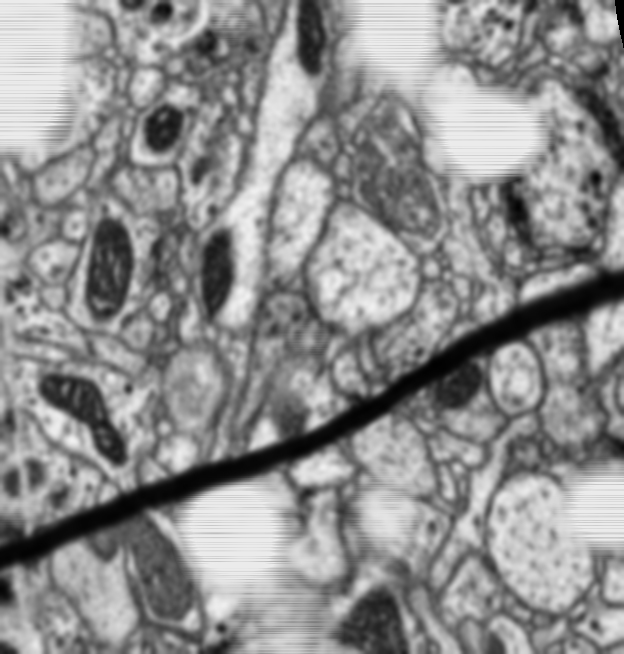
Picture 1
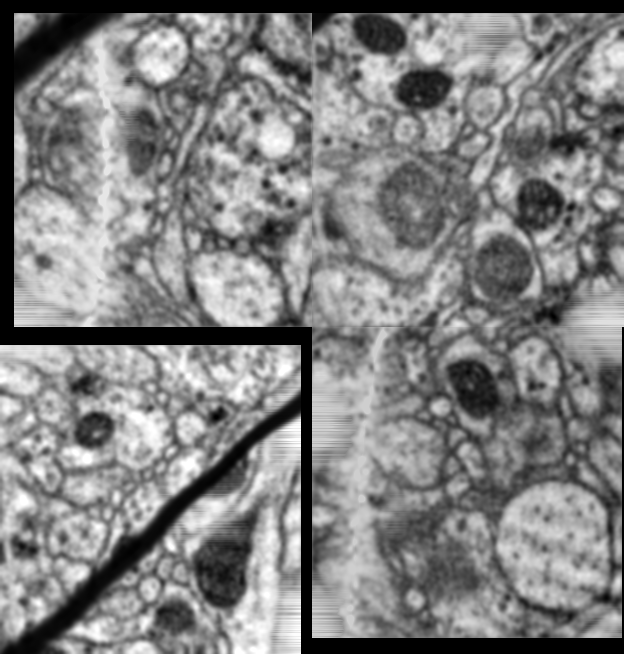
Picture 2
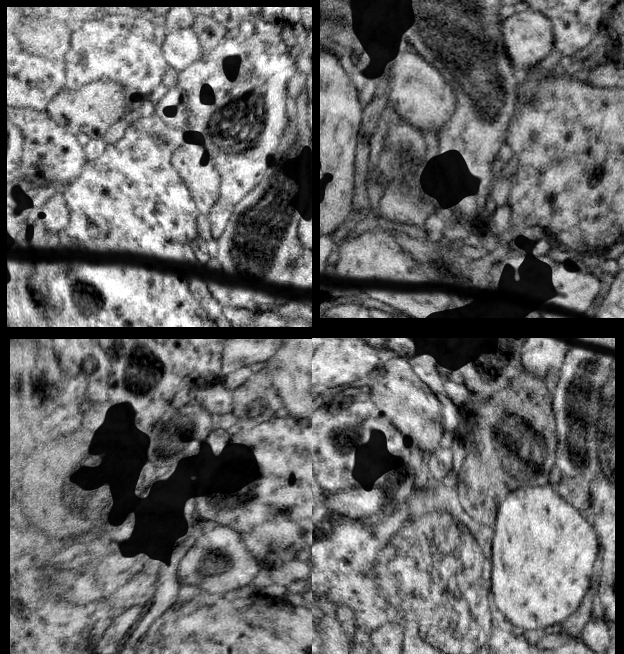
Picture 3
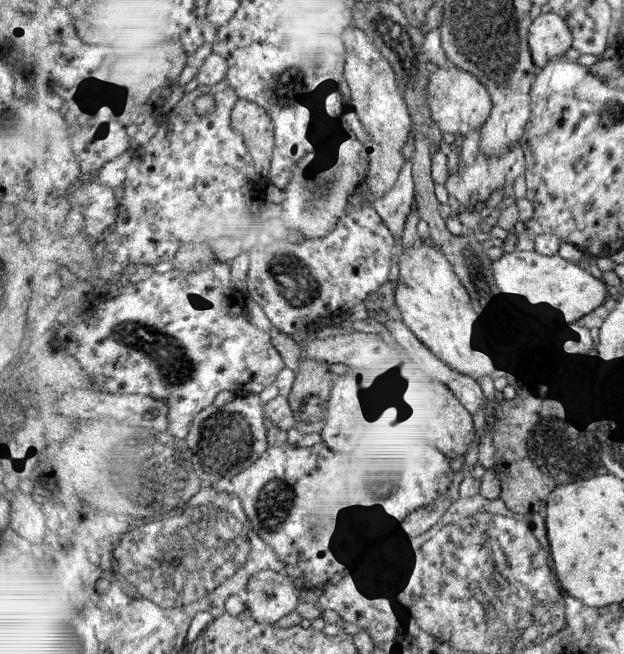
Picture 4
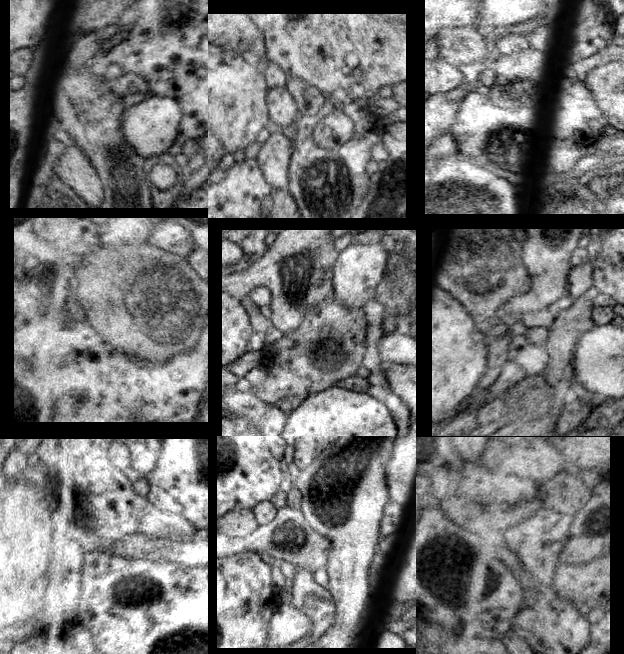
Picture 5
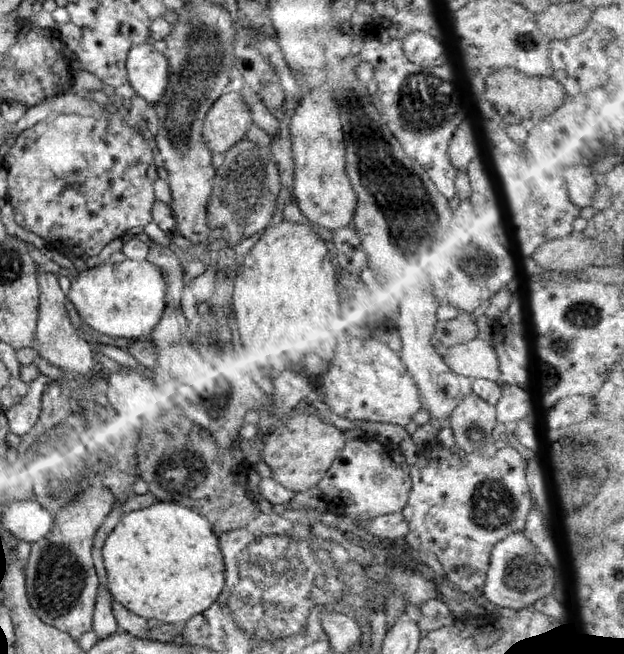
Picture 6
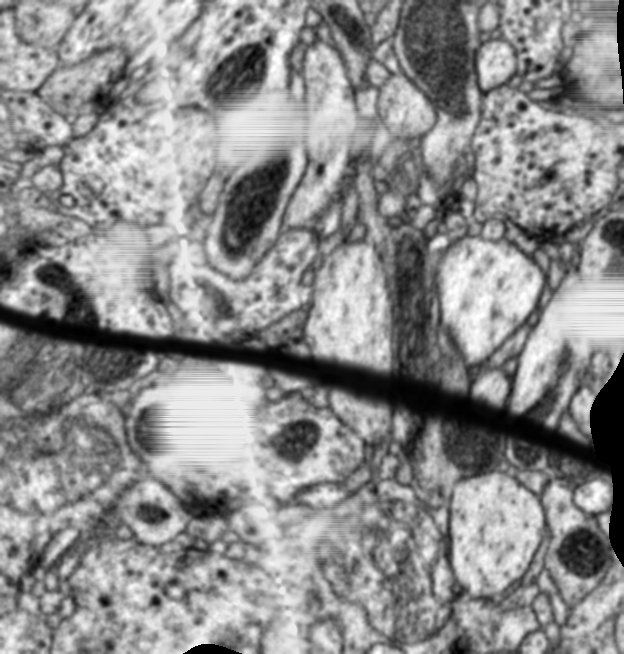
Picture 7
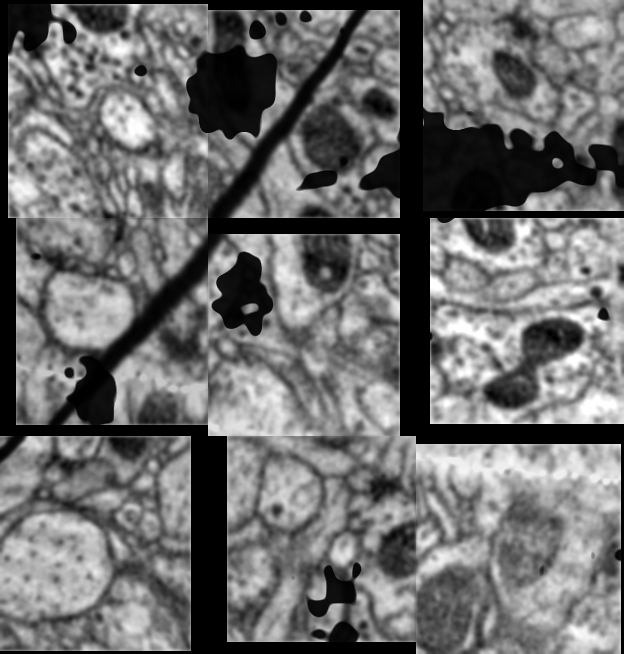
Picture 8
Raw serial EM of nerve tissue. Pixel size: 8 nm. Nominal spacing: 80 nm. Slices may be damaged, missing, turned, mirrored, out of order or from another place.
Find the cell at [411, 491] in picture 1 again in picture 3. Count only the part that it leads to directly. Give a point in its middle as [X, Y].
[408, 401]

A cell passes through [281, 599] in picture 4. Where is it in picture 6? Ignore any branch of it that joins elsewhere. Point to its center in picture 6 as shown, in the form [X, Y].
[519, 575]

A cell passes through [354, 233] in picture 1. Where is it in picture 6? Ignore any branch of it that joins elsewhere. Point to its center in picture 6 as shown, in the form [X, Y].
[284, 291]

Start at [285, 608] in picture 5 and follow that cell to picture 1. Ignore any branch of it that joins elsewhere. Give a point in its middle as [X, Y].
[177, 455]

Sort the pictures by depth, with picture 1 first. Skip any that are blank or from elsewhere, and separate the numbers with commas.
1, 8, 2, 5, 6, 3, 7, 4

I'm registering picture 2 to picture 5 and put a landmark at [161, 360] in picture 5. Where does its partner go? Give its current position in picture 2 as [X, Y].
[428, 256]

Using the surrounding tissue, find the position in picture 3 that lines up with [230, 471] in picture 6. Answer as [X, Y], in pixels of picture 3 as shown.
[477, 440]

